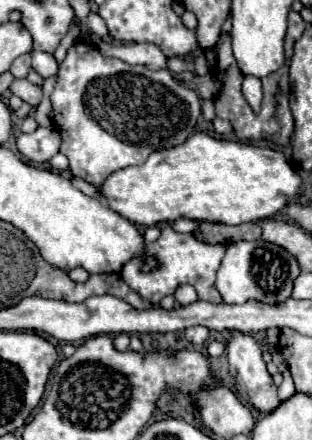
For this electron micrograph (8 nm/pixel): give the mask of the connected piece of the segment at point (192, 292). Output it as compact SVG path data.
M180 285L180 287L176 289L174 297L176 297L176 301L178 301L180 305L190 305L190 303L198 301L198 295L196 295L196 289L194 289L192 285Z

